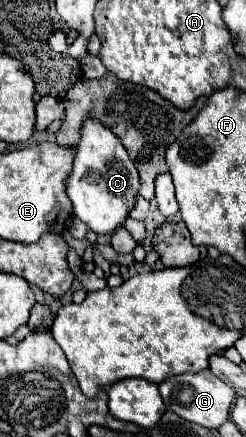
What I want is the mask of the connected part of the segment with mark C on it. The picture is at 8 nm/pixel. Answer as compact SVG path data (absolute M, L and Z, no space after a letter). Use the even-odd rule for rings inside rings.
M88 118L84 122L82 138L76 144L74 170L66 182L66 190L74 204L74 216L78 216L96 234L112 234L114 230L122 228L130 216L130 210L134 208L136 198L140 196L136 166L120 140L98 120Z

